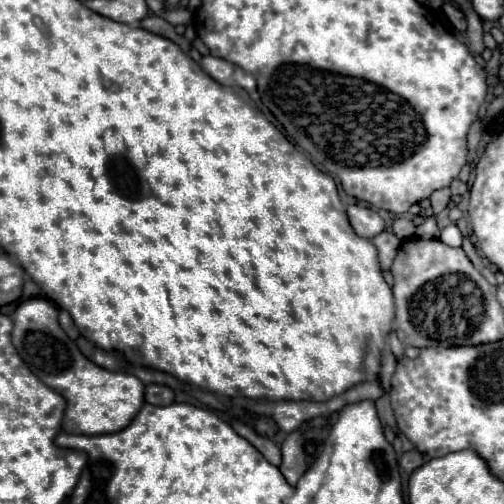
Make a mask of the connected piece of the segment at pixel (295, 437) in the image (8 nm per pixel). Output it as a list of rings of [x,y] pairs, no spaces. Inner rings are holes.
[[[293,431],[287,435],[283,447],[283,463],[281,463],[281,473],[285,475],[287,483],[291,487],[295,487],[295,483],[299,481],[299,477],[307,471],[307,463],[305,463],[305,453],[303,453],[303,435],[301,431]]]

